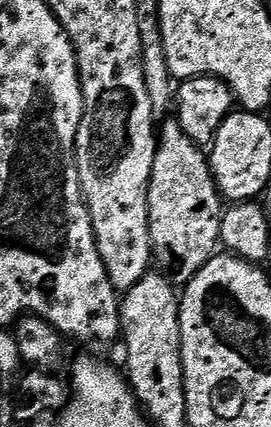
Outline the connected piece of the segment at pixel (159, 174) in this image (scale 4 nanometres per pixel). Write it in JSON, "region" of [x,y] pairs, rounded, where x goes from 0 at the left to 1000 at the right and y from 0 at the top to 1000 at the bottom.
{"region":[[[661,288],[620,293],[583,319],[576,377],[546,443],[550,539],[579,602],[624,609],[679,660],[708,653],[801,597],[834,499],[830,461],[782,410],[771,368],[679,311]]]}

